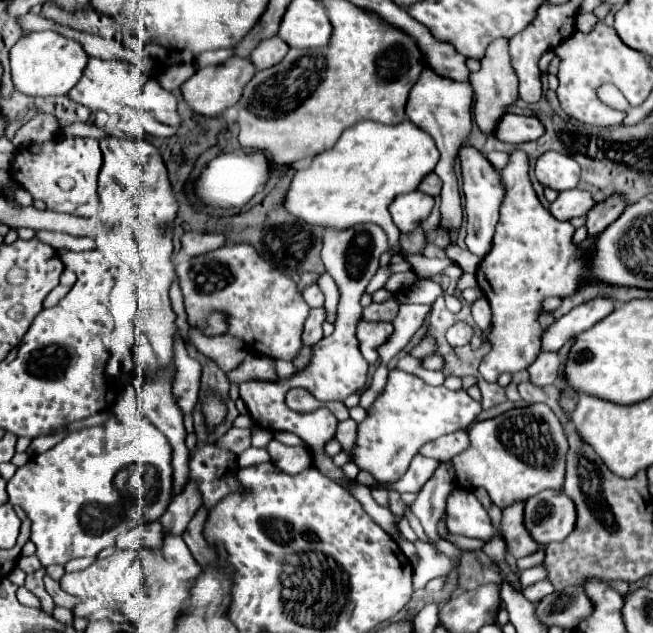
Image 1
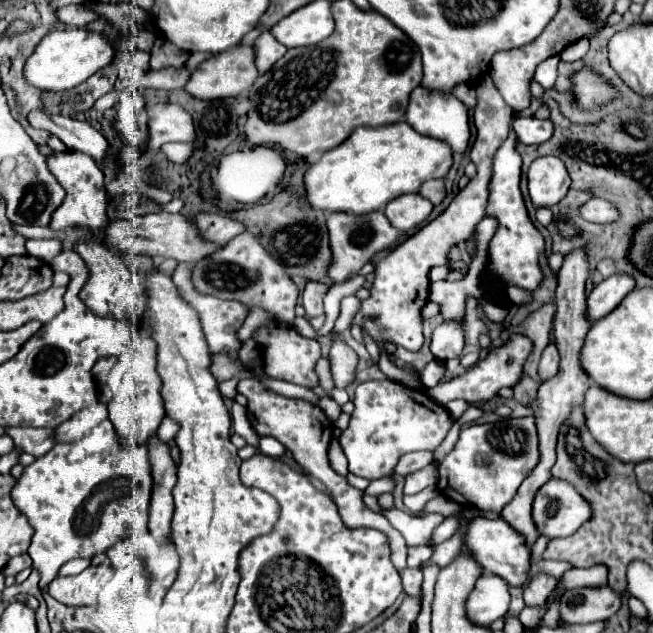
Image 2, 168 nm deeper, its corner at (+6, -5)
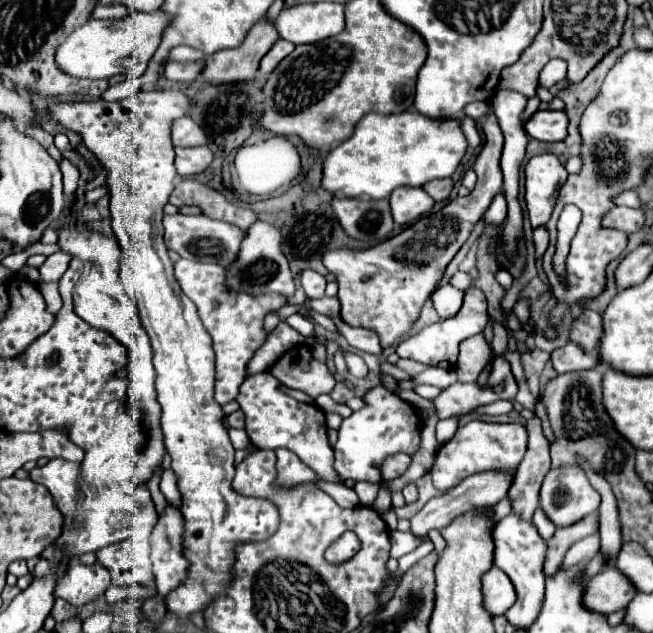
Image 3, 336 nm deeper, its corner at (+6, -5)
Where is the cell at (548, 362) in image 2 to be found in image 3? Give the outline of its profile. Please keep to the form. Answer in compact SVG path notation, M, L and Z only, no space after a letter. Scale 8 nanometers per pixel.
M568 342L564 348L556 348L552 354L552 366L558 374L566 374L572 370L586 370L586 368L600 368L600 360L596 360L596 354L586 354L580 346L574 342Z

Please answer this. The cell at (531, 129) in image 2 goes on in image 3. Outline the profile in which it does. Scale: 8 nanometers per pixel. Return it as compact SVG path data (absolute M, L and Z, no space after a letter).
M538 110L524 124L524 132L540 142L560 142L566 138L568 118L564 112L554 110Z

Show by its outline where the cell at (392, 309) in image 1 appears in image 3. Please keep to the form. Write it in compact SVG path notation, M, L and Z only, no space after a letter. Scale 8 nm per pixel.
M488 102L488 112L482 120L484 146L474 162L478 182L474 190L464 198L450 200L440 212L434 212L410 228L402 230L394 238L368 248L368 250L334 250L324 256L324 266L336 274L338 298L342 304L342 320L350 326L374 330L380 338L380 346L392 346L398 338L410 332L420 316L424 302L430 298L444 268L460 250L470 236L474 224L484 216L494 196L502 190L500 152L502 152L502 130L494 116L494 108Z

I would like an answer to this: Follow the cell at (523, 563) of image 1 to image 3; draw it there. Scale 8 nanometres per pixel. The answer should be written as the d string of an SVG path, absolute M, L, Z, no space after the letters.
M538 508L536 510L536 514L534 514L534 526L536 526L536 530L542 534L542 538L548 542L552 536L554 536L554 532L556 532L556 526L552 526L552 522L548 522L546 518L544 518L544 512Z

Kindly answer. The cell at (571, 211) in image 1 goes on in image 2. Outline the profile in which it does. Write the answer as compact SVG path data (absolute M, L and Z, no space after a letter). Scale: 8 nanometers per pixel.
M592 198L580 208L580 212L588 222L596 222L596 224L610 224L620 218L620 212L616 210L616 206L612 206L604 198Z

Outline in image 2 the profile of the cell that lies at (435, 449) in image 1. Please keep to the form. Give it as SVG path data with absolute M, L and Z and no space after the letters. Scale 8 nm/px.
M410 452L400 458L394 474L406 476L406 474L412 474L412 472L428 466L428 464L432 464L432 452Z

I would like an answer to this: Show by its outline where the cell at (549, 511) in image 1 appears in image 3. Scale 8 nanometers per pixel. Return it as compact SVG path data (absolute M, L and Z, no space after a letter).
M578 466L550 470L548 476L544 478L544 484L540 490L540 508L544 510L548 520L554 522L554 526L558 526L558 528L572 526L578 520L586 518L588 514L596 512L598 506L600 506L600 494L590 486L584 470L580 470Z

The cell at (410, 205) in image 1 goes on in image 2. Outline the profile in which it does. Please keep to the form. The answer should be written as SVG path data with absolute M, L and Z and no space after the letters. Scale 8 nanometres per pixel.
M404 194L392 200L384 210L390 224L396 226L400 232L420 226L430 216L430 212L432 212L432 204L420 194Z

